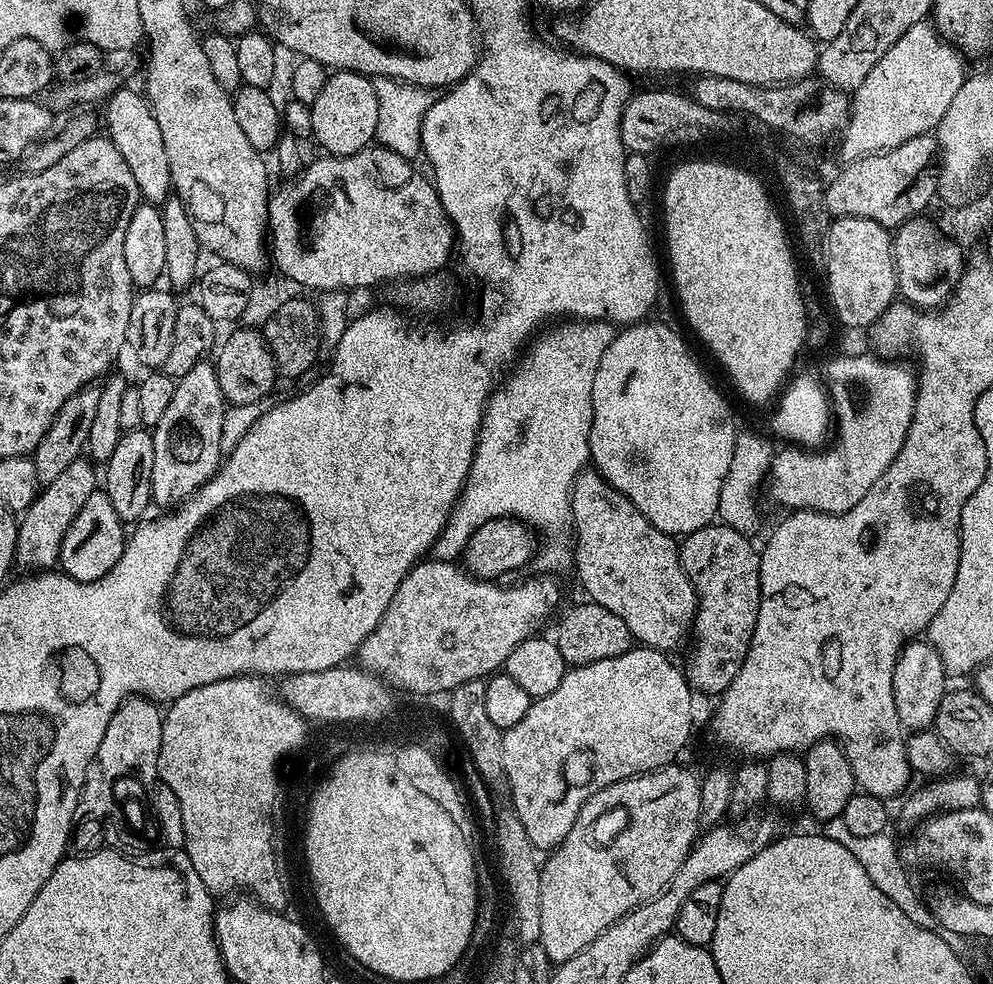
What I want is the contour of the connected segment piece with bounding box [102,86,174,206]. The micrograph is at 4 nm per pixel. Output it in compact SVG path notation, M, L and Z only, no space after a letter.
M127 86L117 88L103 105L105 108L102 124L103 127L104 124L108 127L106 129L108 139L114 142L114 146L118 146L118 154L122 154L122 158L126 161L126 167L130 169L130 174L134 174L134 182L138 182L141 197L147 203L159 206L174 192L170 178L170 162L166 158L166 145L162 143L162 129L158 127L158 118L154 118L152 105L139 91L137 92L132 88L127 88Z

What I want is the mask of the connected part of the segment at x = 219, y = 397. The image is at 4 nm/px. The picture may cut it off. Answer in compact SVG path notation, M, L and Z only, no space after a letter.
M207 359L199 360L181 380L176 381L174 398L167 408L166 414L151 429L154 442L154 474L152 475L152 504L161 504L164 510L171 509L184 503L188 497L193 496L203 484L220 471L222 455L219 442L222 437L222 420L226 409L226 401L222 390L218 386L218 374L215 363Z

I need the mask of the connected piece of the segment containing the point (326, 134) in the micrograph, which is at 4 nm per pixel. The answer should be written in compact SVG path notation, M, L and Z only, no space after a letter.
M336 70L331 73L322 86L322 94L312 106L314 118L314 140L324 147L329 156L349 156L365 151L376 139L378 126L378 94L374 94L374 86L369 77L358 72Z

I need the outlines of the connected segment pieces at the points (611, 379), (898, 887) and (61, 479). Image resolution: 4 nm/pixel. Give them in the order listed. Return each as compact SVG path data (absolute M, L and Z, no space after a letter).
M637 322L621 327L615 338L610 342L606 354L602 354L602 362L598 362L598 370L594 374L594 394L592 395L592 425L590 426L590 442L588 454L590 464L599 472L603 480L612 488L616 488L658 530L662 530L667 536L683 538L694 530L704 528L717 519L720 511L720 495L722 494L722 482L726 482L726 470L730 470L730 458L734 458L734 442L738 435L736 420L732 417L732 408L724 401L724 396L712 385L710 377L704 373L704 368L692 357L688 344L672 328L664 324L648 324L649 322Z
M840 819L823 821L822 834L834 842L842 842L842 846L846 846L846 850L850 850L850 854L854 854L854 858L858 858L862 870L866 870L870 882L874 882L874 886L878 886L878 890L882 890L882 894L886 894L886 898L890 898L890 902L894 902L894 906L898 906L898 910L902 910L902 914L906 914L906 918L910 918L910 922L914 922L914 926L922 926L922 930L930 930L930 934L938 934L938 938L942 938L942 942L946 942L946 946L950 946L950 950L958 953L965 951L965 937L946 930L946 926L941 926L934 919L934 914L928 908L925 897L923 895L920 897L916 893L916 888L912 885L907 870L904 869L900 848L896 845L896 840L892 834L888 832L867 836L853 834L846 827L846 822L842 822Z
M79 458L70 462L70 466L62 471L45 488L40 488L37 498L29 508L24 509L18 520L16 530L15 563L24 570L52 570L57 567L62 550L62 538L66 538L66 530L70 530L70 522L78 518L78 510L86 503L90 494L98 491L98 468L91 459Z

